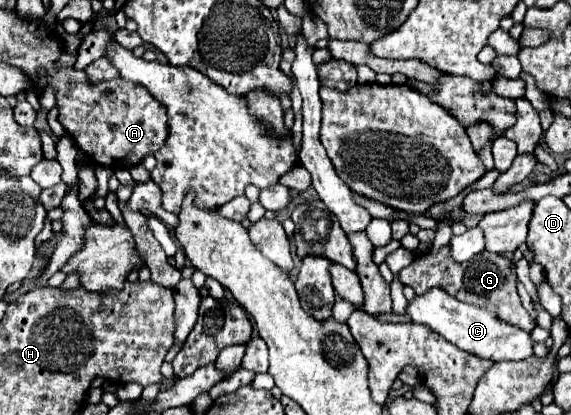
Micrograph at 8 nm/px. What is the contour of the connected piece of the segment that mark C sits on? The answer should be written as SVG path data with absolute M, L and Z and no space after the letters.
M430 288L422 296L416 296L408 304L406 314L412 318L412 322L432 328L436 334L444 336L448 342L480 358L490 358L494 362L500 362L500 360L524 360L532 356L534 342L530 340L528 332L502 322L498 316L492 316L492 312L488 310L482 310L452 298L442 288Z

